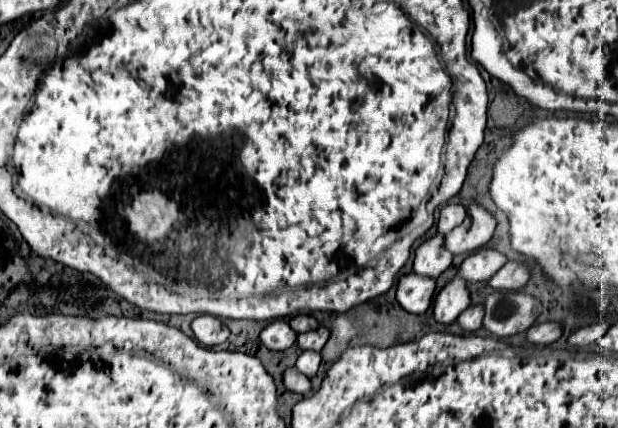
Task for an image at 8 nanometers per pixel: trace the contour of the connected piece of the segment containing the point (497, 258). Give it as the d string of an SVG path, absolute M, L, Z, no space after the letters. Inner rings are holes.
M479 249L471 253L459 267L459 279L465 283L485 283L489 281L503 265L507 263L505 255L495 249Z

